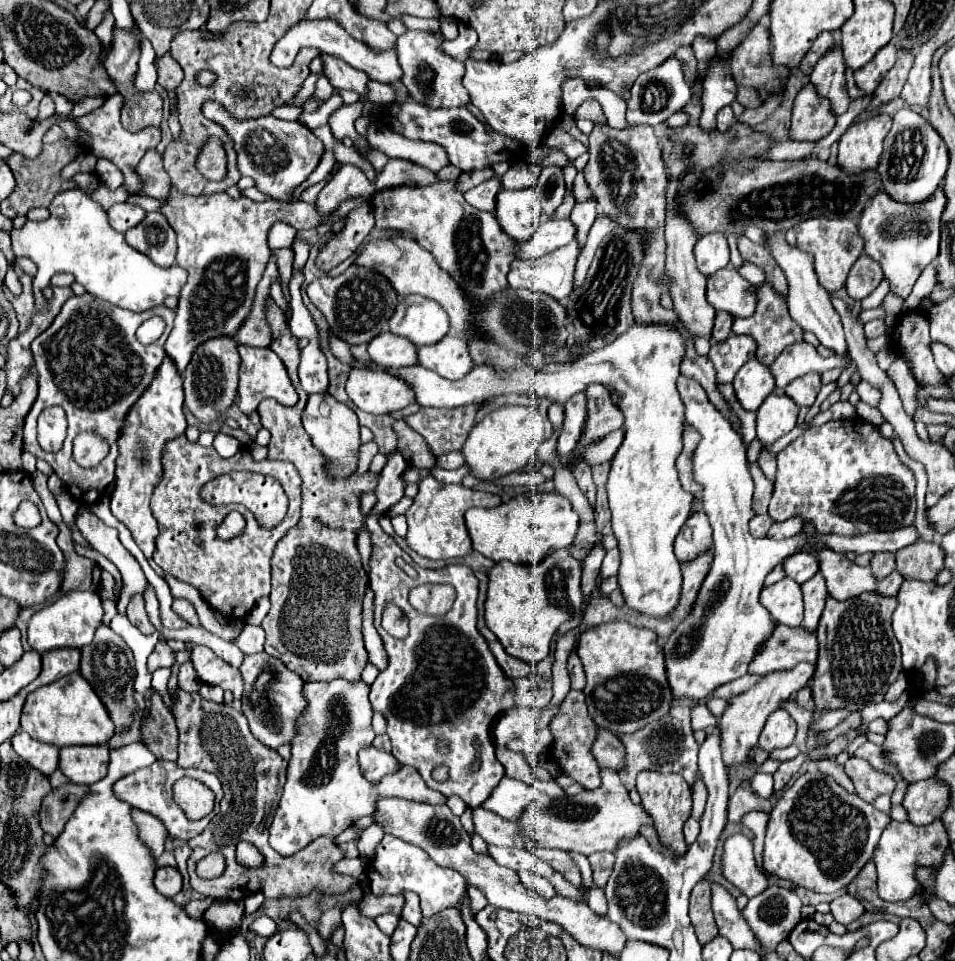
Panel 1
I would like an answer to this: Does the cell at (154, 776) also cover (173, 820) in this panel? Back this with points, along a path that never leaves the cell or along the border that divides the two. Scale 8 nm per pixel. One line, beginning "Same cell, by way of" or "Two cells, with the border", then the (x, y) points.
Same cell, by way of (154, 788)

